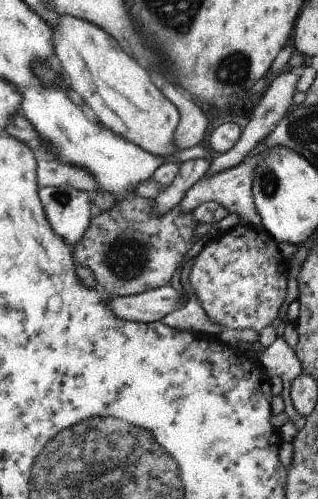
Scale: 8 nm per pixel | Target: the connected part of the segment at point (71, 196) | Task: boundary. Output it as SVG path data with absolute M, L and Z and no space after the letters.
M61 186L43 187L39 196L56 235L63 237L70 246L83 240L94 216L89 194L69 186Z

